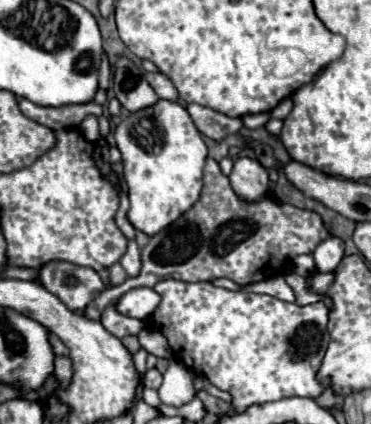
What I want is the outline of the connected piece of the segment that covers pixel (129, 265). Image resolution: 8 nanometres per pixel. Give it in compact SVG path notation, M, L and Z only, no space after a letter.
M134 240L128 242L128 250L126 250L126 254L120 258L120 264L122 264L122 268L126 270L126 274L128 274L130 278L134 278L134 276L140 274L140 268L142 268L140 248L138 248L138 244L136 244Z

